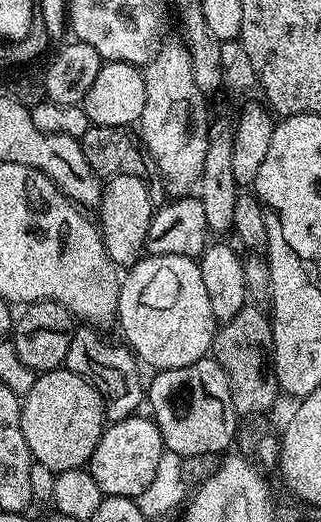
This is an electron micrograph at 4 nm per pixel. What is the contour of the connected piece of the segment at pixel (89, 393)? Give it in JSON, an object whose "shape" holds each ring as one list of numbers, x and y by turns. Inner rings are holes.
{"shape":[[64,366,43,372,35,379,32,390,21,397,20,403,20,430,24,430,24,442,28,442,35,464,48,466,48,470,56,474,89,465,107,418,102,395,82,373,70,372]]}

